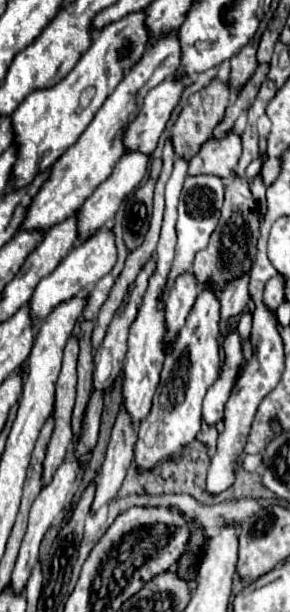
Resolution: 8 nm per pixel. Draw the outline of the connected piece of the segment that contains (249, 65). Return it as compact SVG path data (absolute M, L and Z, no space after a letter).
M249 43L245 45L237 55L231 57L231 87L235 89L241 89L247 79L255 73L257 69L257 47L254 44Z

